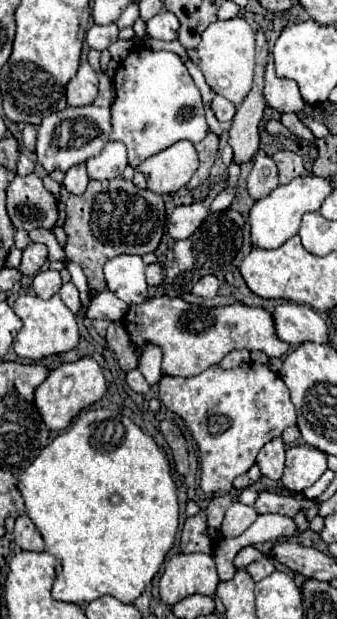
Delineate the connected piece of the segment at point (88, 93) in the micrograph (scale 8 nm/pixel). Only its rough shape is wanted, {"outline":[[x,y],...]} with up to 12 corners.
{"outline":[[83,62],[67,84],[67,104],[85,106],[97,98],[97,72]]}

